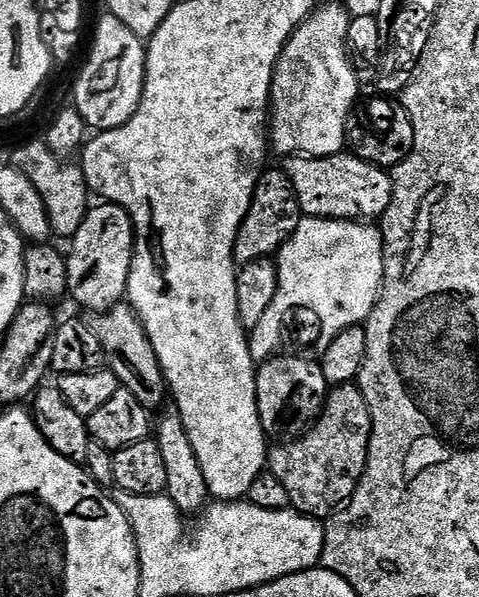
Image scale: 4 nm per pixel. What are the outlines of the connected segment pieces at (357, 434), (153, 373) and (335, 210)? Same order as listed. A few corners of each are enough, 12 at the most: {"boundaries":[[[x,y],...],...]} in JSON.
{"boundaries":[[[337,384],[303,436],[267,471],[291,507],[327,518],[352,497],[372,419],[355,384]],[[131,304],[90,323],[107,367],[144,408],[166,404],[164,371]],[[351,154],[289,156],[304,216],[372,222],[392,178]]]}

